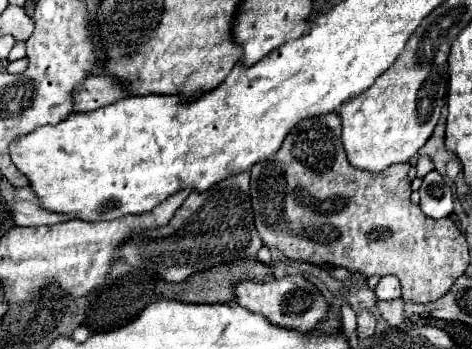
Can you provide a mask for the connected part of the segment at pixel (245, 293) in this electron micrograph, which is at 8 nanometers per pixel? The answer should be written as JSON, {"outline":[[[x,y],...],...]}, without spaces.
{"outline":[[[284,276],[280,280],[264,282],[264,284],[244,280],[244,282],[236,284],[236,288],[234,288],[234,302],[250,312],[262,314],[270,324],[286,326],[286,328],[292,328],[298,332],[312,330],[328,312],[328,304],[326,304],[324,296],[316,290],[314,284],[310,284],[302,276]]]}

